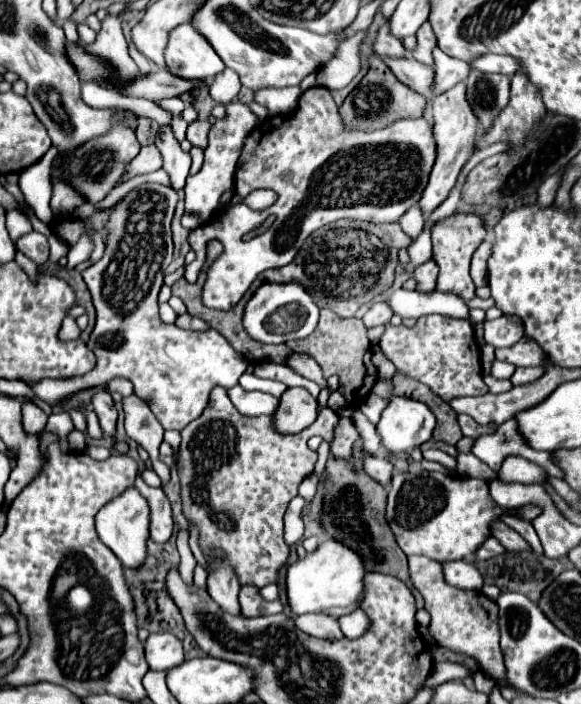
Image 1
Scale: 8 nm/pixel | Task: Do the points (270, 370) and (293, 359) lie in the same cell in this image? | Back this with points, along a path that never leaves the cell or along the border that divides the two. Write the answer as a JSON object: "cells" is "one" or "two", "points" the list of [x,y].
{"cells":"two","points":[[284,364],[286,364],[290,369],[292,369],[292,371],[301,374],[302,377],[315,381],[318,385],[320,385],[321,388]]}

